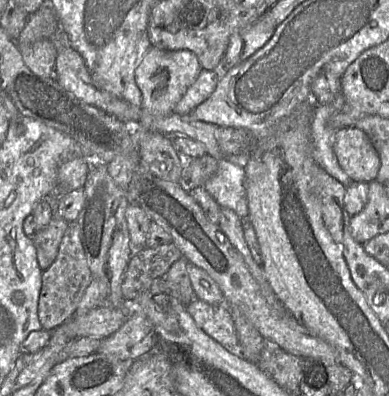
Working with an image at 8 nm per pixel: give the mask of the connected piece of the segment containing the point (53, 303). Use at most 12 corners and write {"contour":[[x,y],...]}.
{"contour":[[71,221],[42,273],[37,309],[52,331],[71,319],[92,274]]}

